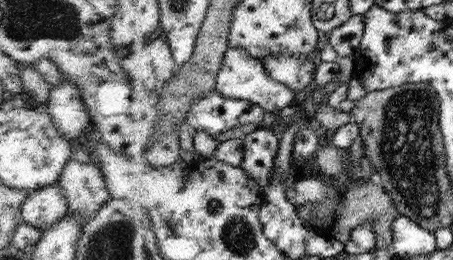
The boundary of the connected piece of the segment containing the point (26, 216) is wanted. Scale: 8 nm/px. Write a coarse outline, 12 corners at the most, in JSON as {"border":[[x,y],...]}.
{"border":[[58,181],[28,192],[23,221],[41,231],[68,211]]}

